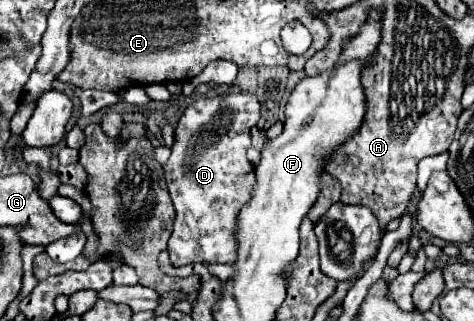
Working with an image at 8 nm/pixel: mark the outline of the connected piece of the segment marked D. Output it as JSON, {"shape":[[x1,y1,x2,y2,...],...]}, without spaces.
{"shape":[[249,91,217,95,213,99,191,103,175,127,175,143,171,147,171,157,165,163,165,181,175,205,175,227,167,245,171,265,183,267,189,263,233,263,233,223,237,221,237,211,249,199,249,187,255,179,247,175,253,173,253,165,247,161,247,149,251,147,251,127,261,117,261,105,257,97]]}

